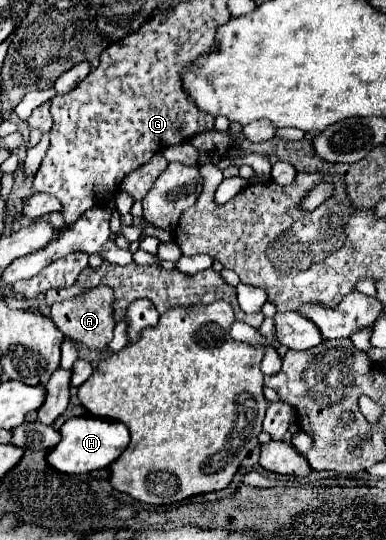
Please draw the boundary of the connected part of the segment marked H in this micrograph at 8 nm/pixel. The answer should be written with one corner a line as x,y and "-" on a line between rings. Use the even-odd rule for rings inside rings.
74,417
68,419
60,429
60,443
54,447
54,451
48,453
48,459
52,467
58,467
58,471
66,471
68,475
74,473
90,473
96,469
104,469
112,465
122,451
130,443
130,431
120,421
108,421
100,417

